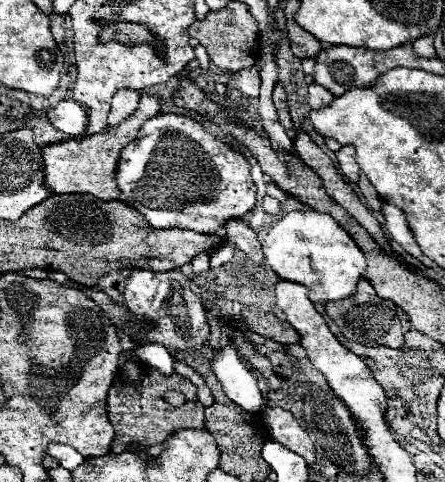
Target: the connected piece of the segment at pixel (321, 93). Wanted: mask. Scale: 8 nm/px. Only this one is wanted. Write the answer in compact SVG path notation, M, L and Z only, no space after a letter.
M317 83L309 85L309 107L311 109L321 109L321 107L329 105L331 101L333 101L333 95L325 87L321 87Z

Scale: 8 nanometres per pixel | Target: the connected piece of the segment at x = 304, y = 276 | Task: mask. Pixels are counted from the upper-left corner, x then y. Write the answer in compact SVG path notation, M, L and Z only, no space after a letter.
M313 209L293 211L279 219L263 241L263 253L277 277L305 285L313 303L351 297L357 289L359 277L363 277L367 269L367 259L349 233L343 231L331 215Z

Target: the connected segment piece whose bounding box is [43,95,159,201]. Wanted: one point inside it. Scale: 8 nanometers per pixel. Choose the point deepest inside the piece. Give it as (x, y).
(87, 165)

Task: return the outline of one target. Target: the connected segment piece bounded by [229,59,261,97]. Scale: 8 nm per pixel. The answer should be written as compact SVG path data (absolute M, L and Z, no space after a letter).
M259 59L255 61L255 65L251 69L241 69L237 73L231 75L229 85L233 89L239 89L241 93L249 95L249 97L259 97Z

